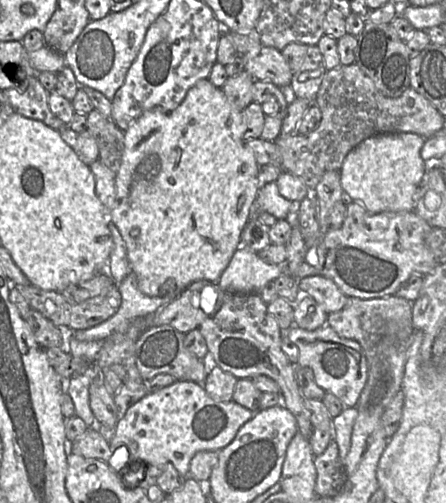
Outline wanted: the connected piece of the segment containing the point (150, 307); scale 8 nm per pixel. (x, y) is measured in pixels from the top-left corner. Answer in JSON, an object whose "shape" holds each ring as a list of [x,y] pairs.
{"shape":[[[131,271],[123,281],[116,283],[121,294],[121,305],[106,321],[89,329],[76,330],[73,335],[79,341],[103,341],[115,332],[124,332],[134,321],[151,316],[175,298],[150,297],[142,293],[136,275]]]}

